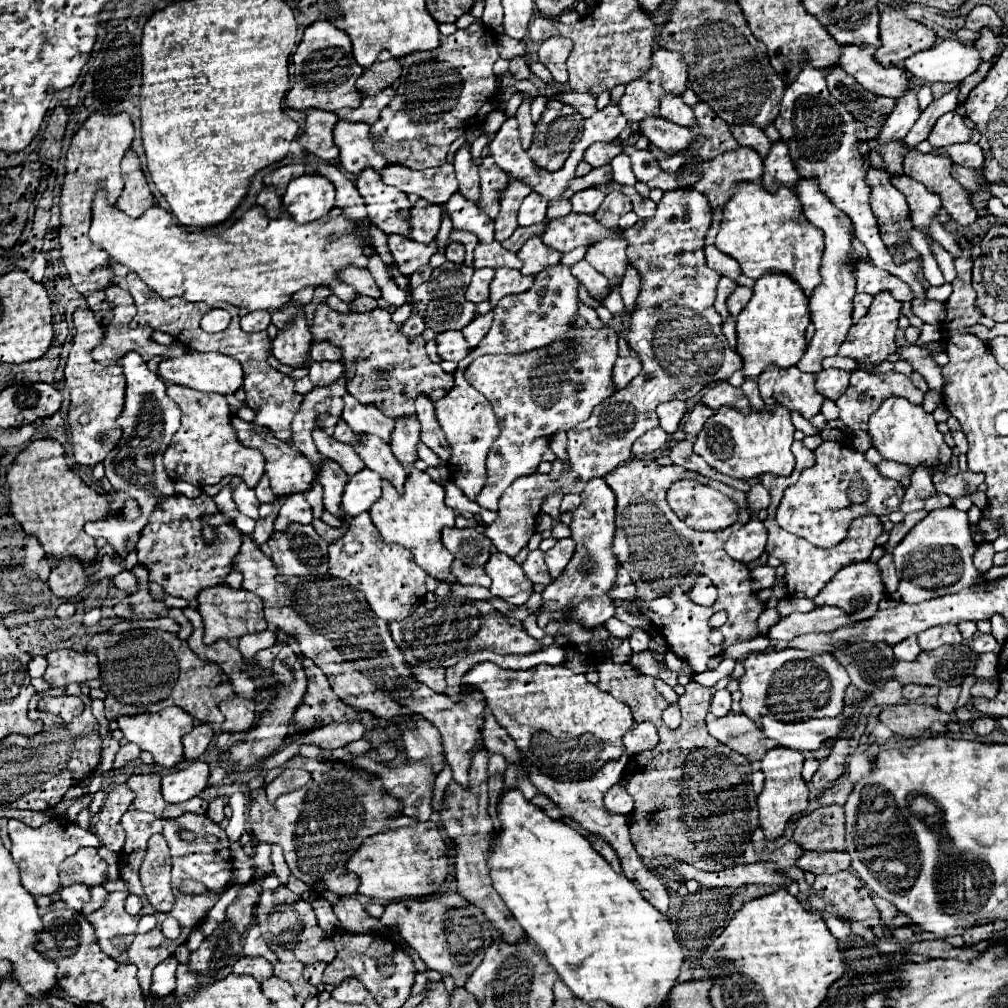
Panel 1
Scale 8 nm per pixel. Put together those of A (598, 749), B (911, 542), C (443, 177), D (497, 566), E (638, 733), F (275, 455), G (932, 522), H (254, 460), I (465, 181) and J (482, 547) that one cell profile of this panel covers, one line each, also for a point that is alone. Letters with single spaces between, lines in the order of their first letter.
A
B G
C
D
E
F
H
I
J

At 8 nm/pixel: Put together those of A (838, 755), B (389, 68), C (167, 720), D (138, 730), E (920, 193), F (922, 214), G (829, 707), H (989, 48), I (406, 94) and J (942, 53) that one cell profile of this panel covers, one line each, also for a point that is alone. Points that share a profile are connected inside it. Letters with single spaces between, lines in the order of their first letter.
A
B
C D
E F
G
H
I
J

